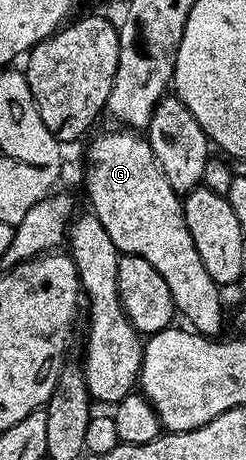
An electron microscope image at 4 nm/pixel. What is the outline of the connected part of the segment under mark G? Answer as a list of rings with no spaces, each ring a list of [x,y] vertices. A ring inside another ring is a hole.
[[[133,130],[117,131],[121,132],[105,132],[89,144],[89,153],[85,156],[88,207],[99,218],[121,254],[143,258],[151,262],[151,266],[155,266],[159,274],[163,274],[163,282],[167,282],[167,290],[171,290],[174,309],[189,319],[188,327],[203,336],[218,337],[225,324],[225,308],[221,305],[222,289],[213,281],[211,274],[207,274],[207,266],[203,266],[199,250],[195,250],[191,230],[187,230],[182,197],[173,189],[171,182],[167,182],[167,174],[163,174],[163,166],[159,166],[148,139]]]

